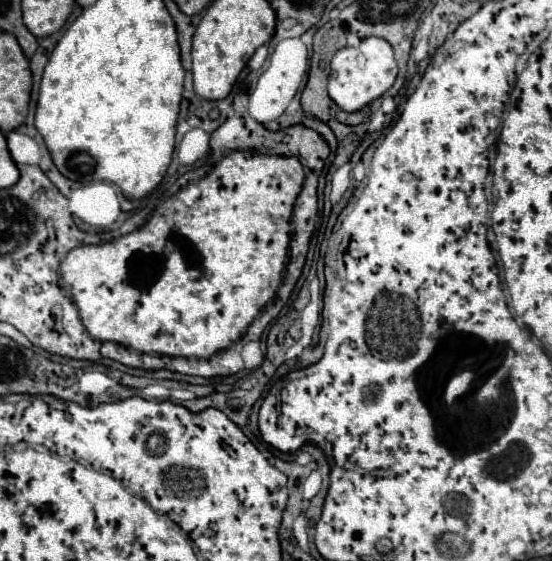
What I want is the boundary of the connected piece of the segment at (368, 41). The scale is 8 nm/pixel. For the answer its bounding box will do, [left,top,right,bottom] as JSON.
[329,38,397,112]

